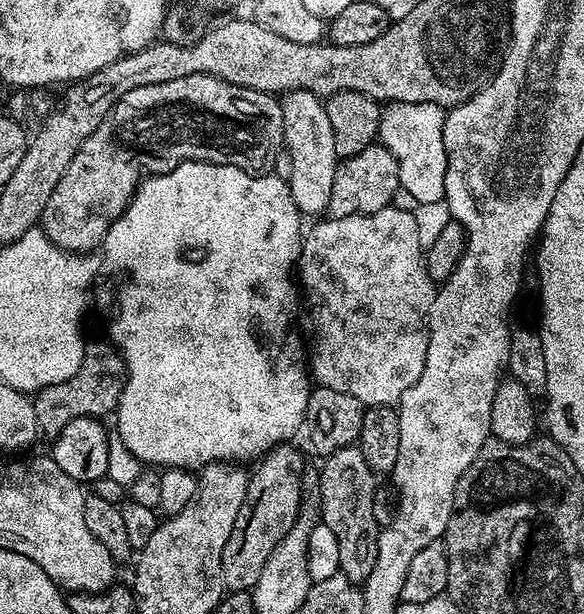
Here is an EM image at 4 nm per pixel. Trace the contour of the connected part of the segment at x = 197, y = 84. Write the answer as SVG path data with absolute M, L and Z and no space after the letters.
M213 75L178 77L178 81L166 81L162 85L142 85L142 89L130 89L130 93L126 93L112 106L110 113L102 121L102 125L98 125L98 129L94 129L94 133L90 133L90 137L86 137L86 141L80 146L78 153L74 153L74 161L70 161L66 173L62 173L58 185L54 185L54 193L50 193L50 201L46 205L42 216L42 230L57 246L63 247L65 251L79 253L95 252L103 244L110 225L126 210L128 202L136 195L137 187L145 179L166 173L170 169L177 167L180 163L234 165L243 171L264 173L271 168L272 163L275 161L275 155L283 147L283 109L281 107L281 100L275 94L259 91L258 89L246 89L242 85L230 85L230 81L222 81Z

